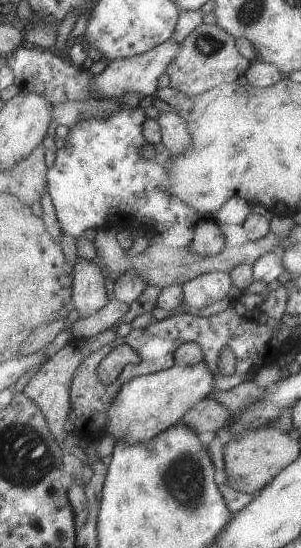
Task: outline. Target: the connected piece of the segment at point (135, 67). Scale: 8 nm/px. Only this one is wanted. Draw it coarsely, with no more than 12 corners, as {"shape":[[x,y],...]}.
{"shape":[[172,36],[148,52],[111,61],[95,76],[96,99],[158,95],[180,56]]}

